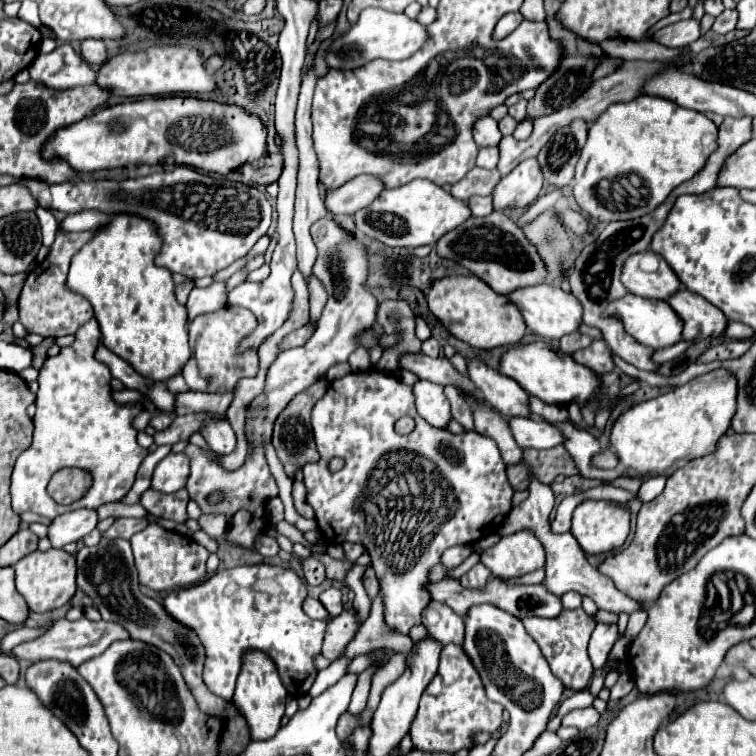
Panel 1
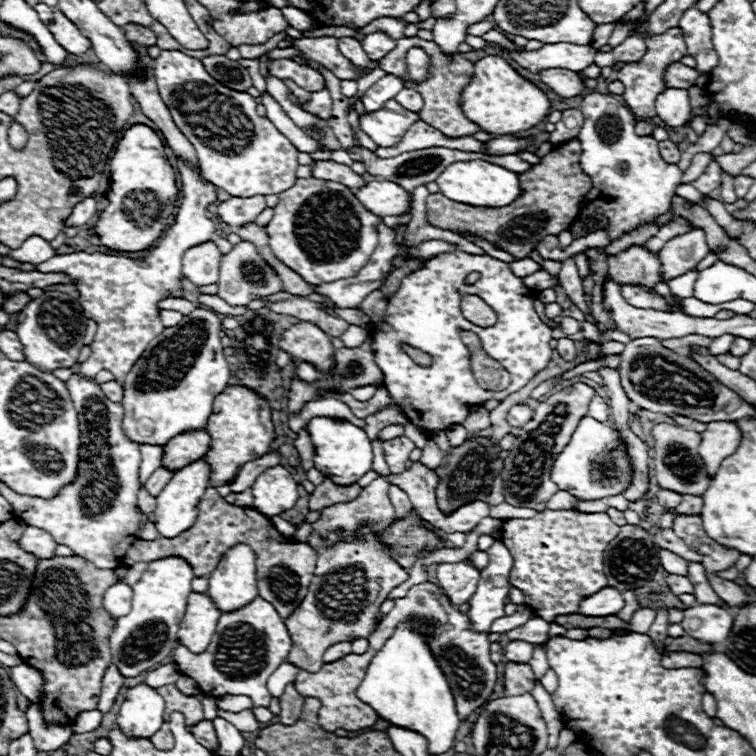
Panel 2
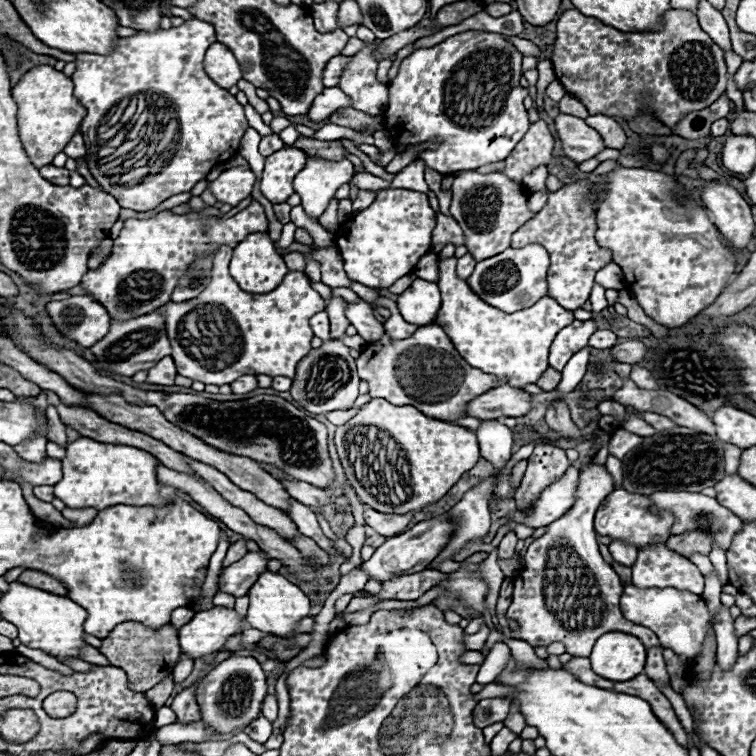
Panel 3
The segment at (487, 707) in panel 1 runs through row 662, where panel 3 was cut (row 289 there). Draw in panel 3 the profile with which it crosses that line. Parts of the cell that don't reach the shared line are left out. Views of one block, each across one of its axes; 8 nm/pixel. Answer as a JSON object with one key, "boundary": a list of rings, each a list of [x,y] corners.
{"boundary":[[[454,256],[438,260],[438,270],[440,270],[438,286],[440,286],[440,292],[442,292],[442,306],[440,306],[440,310],[438,310],[432,324],[440,326],[450,336],[456,350],[460,352],[460,356],[470,366],[474,366],[474,368],[478,368],[486,374],[494,374],[498,378],[506,376],[506,378],[510,378],[510,386],[516,386],[516,388],[522,388],[524,384],[534,384],[544,374],[544,370],[548,368],[548,348],[550,348],[552,340],[556,338],[556,334],[562,328],[566,328],[568,324],[574,322],[572,312],[562,308],[554,298],[544,296],[544,298],[540,298],[540,302],[536,302],[528,310],[520,310],[520,312],[514,312],[514,314],[504,314],[498,308],[494,308],[494,306],[486,304],[484,300],[480,300],[480,296],[474,294],[474,290],[466,284],[466,280],[458,278]]]}

